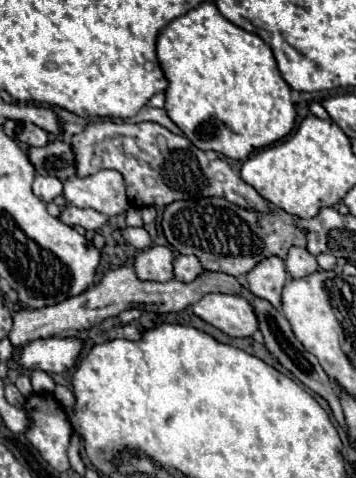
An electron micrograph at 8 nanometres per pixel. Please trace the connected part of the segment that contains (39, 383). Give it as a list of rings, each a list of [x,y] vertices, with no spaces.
[[[33,370],[31,372],[31,384],[33,384],[35,392],[53,392],[55,390],[55,382],[43,370]]]

